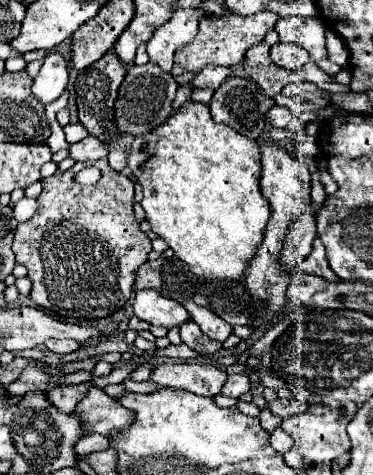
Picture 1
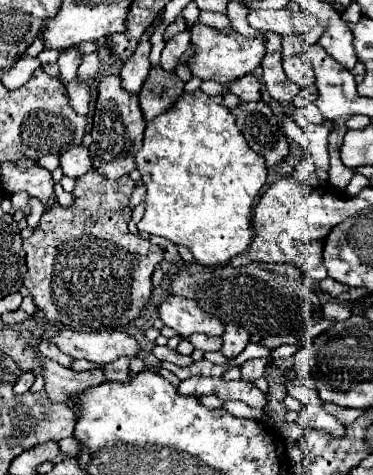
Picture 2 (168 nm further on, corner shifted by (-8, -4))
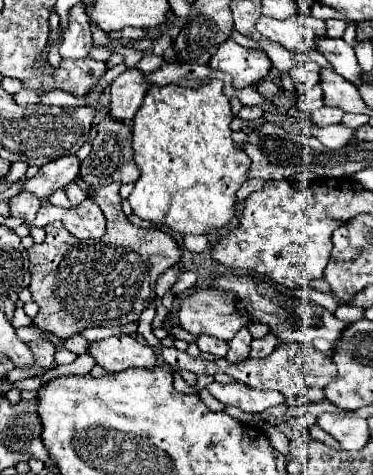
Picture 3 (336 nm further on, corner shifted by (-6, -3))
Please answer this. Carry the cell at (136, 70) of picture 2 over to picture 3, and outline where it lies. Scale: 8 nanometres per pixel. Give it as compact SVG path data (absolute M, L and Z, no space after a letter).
M136 68L126 70L110 84L110 116L118 122L130 124L146 90L150 88L148 82L142 82L144 74Z

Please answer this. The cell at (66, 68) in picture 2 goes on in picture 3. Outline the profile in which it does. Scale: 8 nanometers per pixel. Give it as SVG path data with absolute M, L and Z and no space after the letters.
M78 2L68 12L68 30L60 44L60 56L62 58L84 58L88 56L90 48L92 48L92 36L90 36L88 14L84 10L84 4Z

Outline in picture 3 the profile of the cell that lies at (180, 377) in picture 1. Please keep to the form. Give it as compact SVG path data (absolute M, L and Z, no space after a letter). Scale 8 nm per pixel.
M212 382L208 386L208 390L212 392L212 396L224 404L236 406L244 412L250 414L258 414L264 412L270 406L280 406L284 404L284 396L280 392L266 392L266 390L250 390L248 386L242 386L238 382L232 384L220 384L220 382Z

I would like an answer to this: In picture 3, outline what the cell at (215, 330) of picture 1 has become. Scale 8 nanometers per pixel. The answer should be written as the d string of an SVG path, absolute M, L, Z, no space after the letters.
M246 328L238 330L238 334L228 342L230 344L230 352L226 356L228 362L242 362L248 358L250 354L250 342L252 342L252 336Z

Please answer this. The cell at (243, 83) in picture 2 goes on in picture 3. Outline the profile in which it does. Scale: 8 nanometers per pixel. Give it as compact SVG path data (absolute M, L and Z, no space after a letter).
M270 80L258 82L254 88L256 88L256 90L258 90L258 94L260 94L262 98L266 98L266 100L272 100L276 94L280 94L280 92L282 92L282 88L278 88L278 86L276 86L274 82L270 82Z

